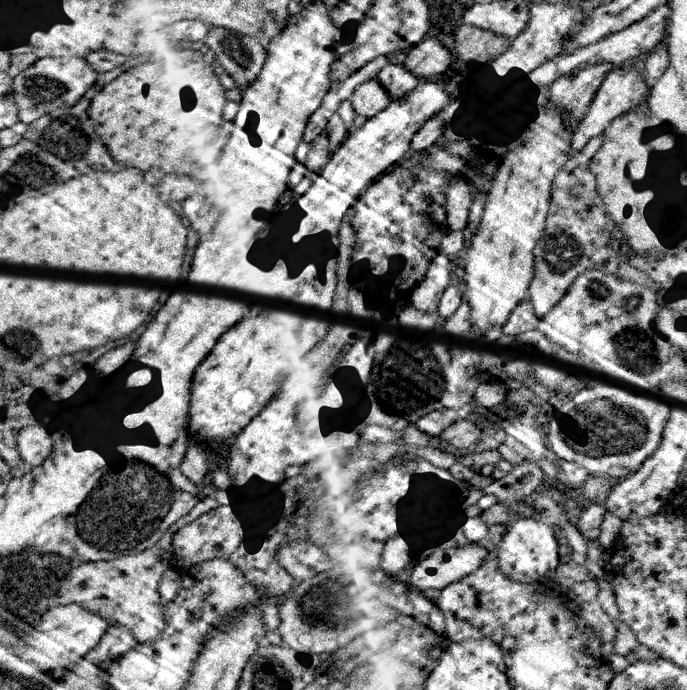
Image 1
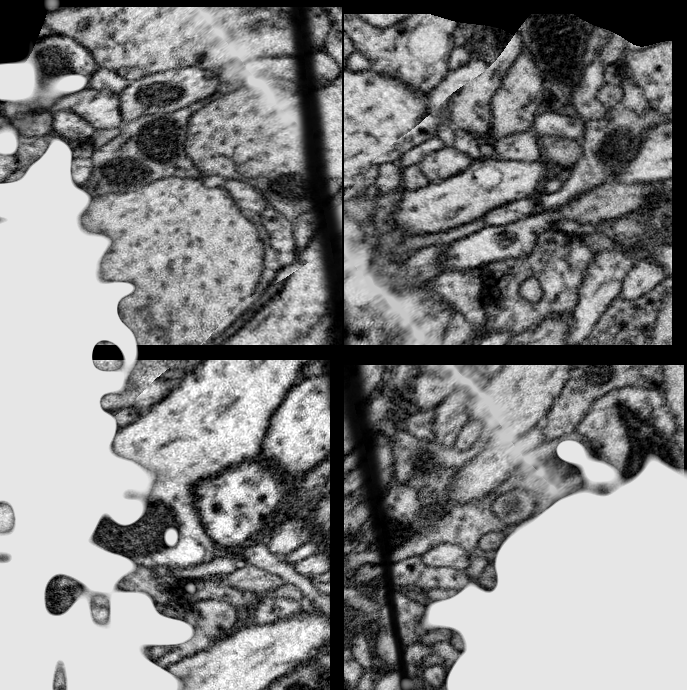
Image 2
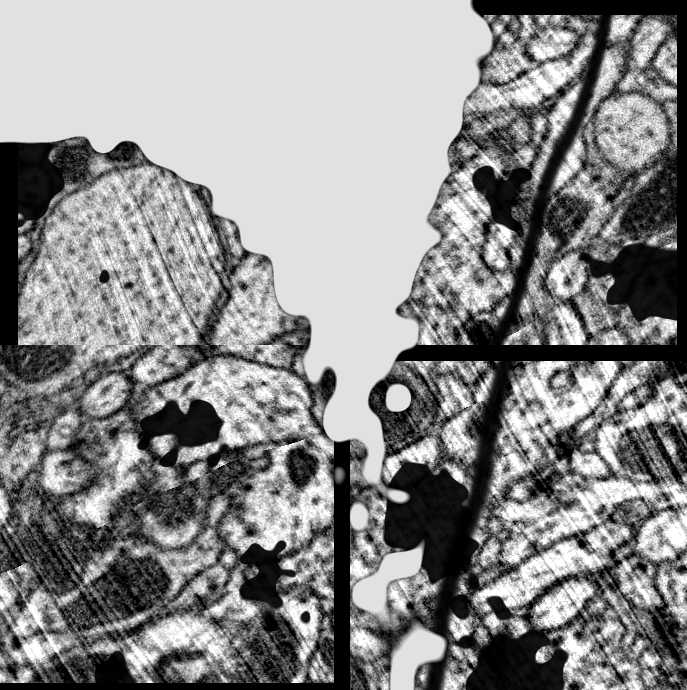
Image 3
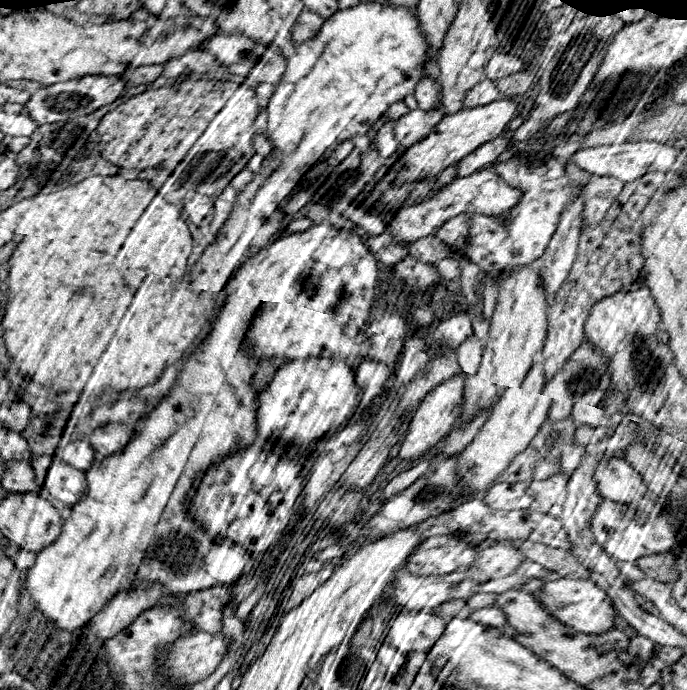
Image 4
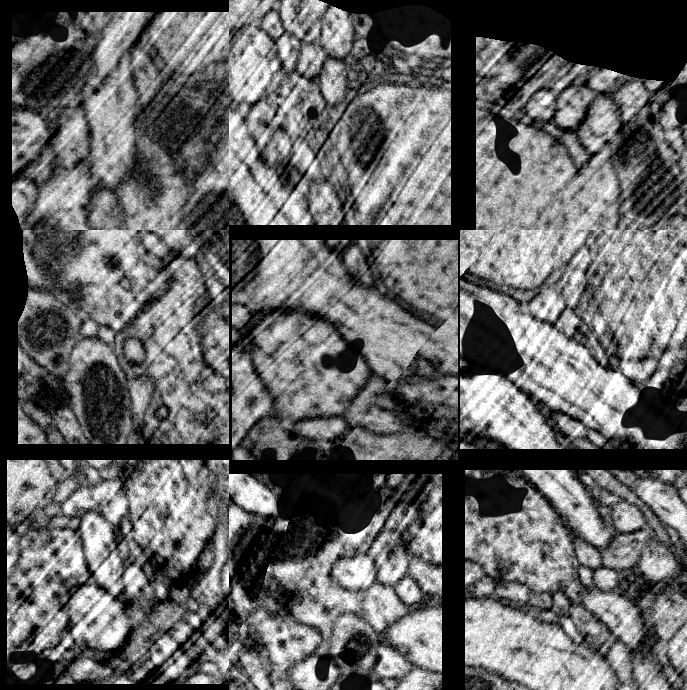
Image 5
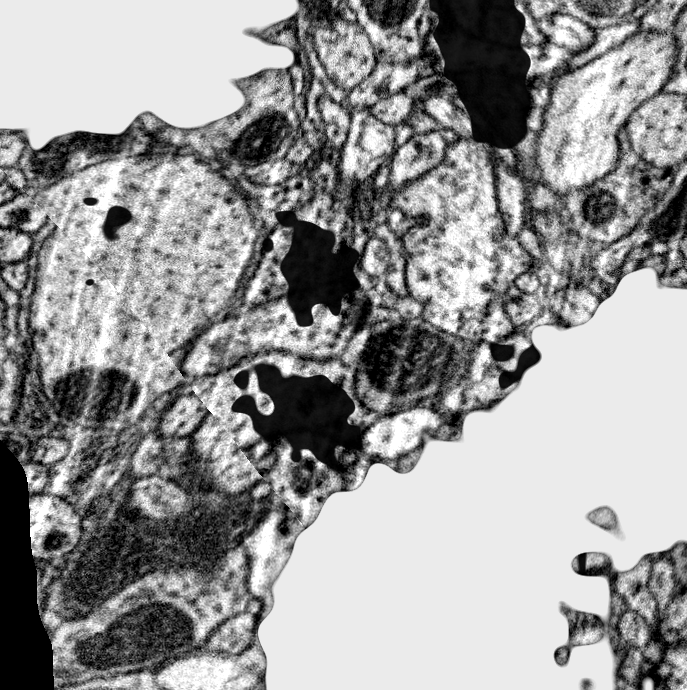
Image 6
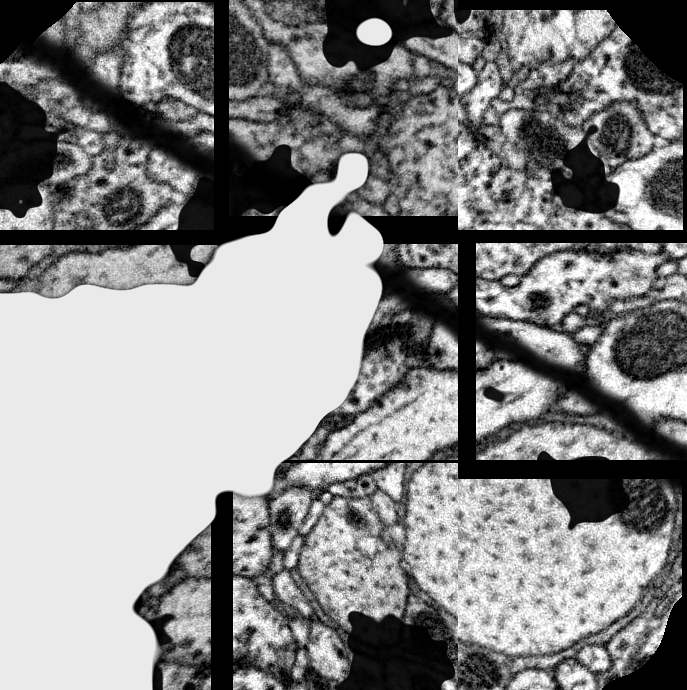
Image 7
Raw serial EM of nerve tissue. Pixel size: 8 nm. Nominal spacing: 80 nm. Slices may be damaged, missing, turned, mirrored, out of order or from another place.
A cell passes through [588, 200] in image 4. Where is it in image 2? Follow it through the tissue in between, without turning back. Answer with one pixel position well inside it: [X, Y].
[644, 276]

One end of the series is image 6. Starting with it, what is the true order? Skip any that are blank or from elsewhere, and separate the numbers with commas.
6, 3, 7, 5, 1, 2, 4

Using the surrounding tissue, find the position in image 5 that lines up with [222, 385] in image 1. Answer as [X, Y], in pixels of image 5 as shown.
[308, 355]

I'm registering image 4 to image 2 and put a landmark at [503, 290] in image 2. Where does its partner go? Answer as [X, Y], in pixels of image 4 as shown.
[480, 232]

